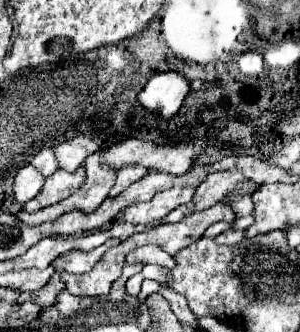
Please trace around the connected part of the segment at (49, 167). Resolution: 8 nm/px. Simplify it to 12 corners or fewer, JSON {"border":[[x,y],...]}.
{"border":[[51,148],[39,150],[33,164],[43,176],[55,172],[55,156]]}

